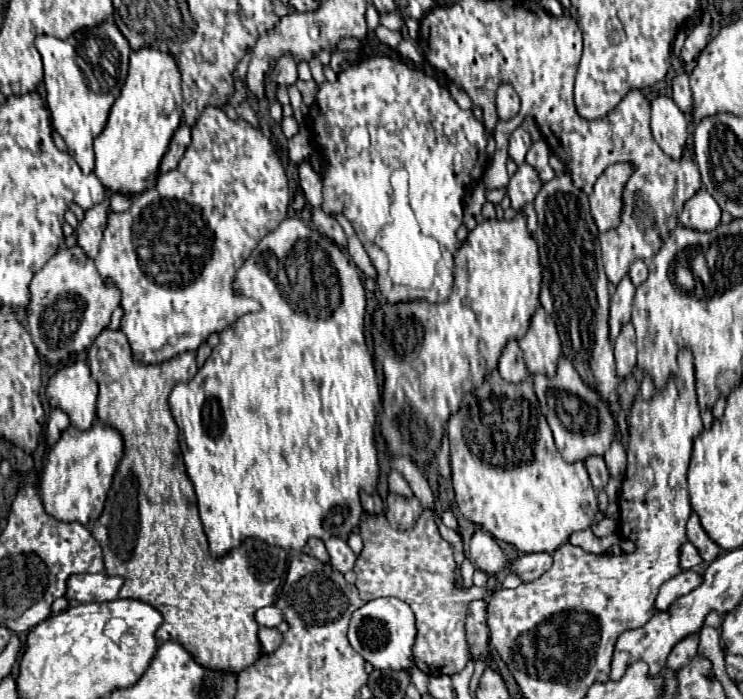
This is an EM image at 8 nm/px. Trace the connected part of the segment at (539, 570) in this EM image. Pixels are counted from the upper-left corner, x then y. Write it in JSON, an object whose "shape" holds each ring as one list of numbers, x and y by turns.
{"shape":[[529,553,519,557,517,561,513,561,509,565,511,573,517,573,521,577,521,581,533,581,537,577,541,577,553,563,551,553]]}

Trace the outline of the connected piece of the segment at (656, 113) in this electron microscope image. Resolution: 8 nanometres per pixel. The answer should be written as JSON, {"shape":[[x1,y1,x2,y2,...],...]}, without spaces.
{"shape":[[661,95,651,101,651,131,653,139,667,155,673,159,683,155,689,139,687,121,671,97]]}

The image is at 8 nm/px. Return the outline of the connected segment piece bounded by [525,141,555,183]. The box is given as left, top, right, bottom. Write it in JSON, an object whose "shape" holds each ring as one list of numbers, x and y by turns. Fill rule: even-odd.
{"shape":[[545,141,533,143,525,161,531,167,535,167,535,171,539,171,539,179,543,179,543,183,547,183,547,181,551,181,555,177,555,171,549,165,549,147,547,147]]}

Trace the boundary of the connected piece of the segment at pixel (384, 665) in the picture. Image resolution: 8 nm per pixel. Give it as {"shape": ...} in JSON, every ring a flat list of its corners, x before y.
{"shape":[[379,597,365,603,351,617,349,643,375,669,411,669,411,645,415,641,415,617,407,603,395,597]]}

